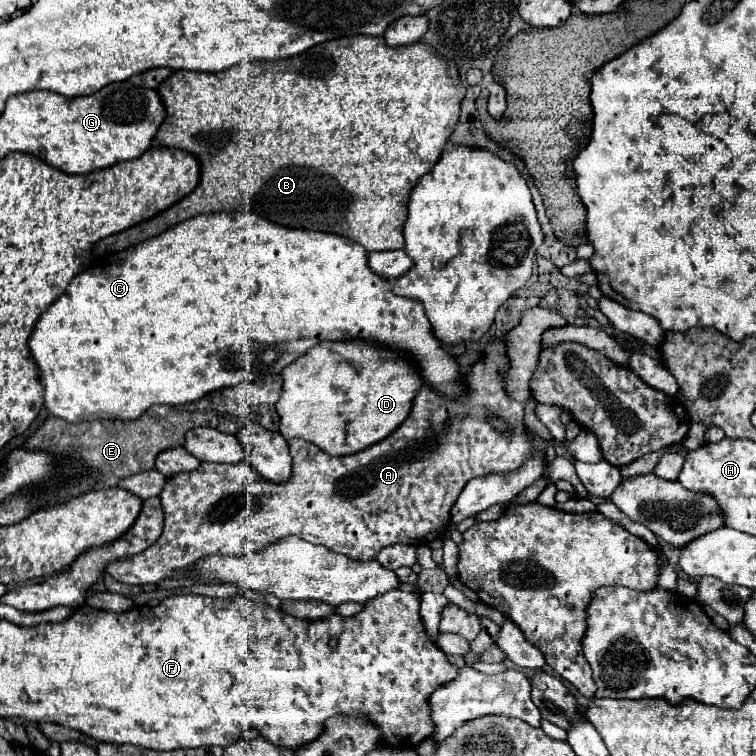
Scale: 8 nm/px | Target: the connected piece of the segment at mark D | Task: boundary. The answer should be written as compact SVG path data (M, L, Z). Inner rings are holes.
M326 341L316 343L306 355L286 367L282 373L282 395L276 403L280 415L280 433L286 439L306 439L330 455L358 453L394 433L410 413L414 395L422 387L418 371L410 359L398 359L394 351L382 351L372 343Z

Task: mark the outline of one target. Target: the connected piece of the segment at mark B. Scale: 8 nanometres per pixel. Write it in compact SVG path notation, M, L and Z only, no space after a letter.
M354 35L354 37L342 37L334 41L320 43L300 55L282 59L282 61L242 61L222 73L192 73L192 71L174 71L160 87L158 93L166 107L166 121L160 125L156 133L156 141L166 147L178 147L184 151L190 151L196 155L196 159L202 165L202 177L198 187L166 209L164 213L156 215L150 221L144 221L136 227L130 227L124 233L116 233L112 237L102 239L96 245L96 251L100 255L124 251L132 245L138 245L150 237L160 235L162 231L196 217L198 213L220 213L220 211L246 211L256 213L260 217L268 217L268 221L280 223L284 227L300 227L300 229L314 229L314 231L330 231L342 237L348 237L356 243L360 243L366 251L388 251L388 249L404 249L404 223L408 215L408 195L416 181L426 175L436 161L440 159L444 145L448 137L452 135L458 117L460 117L460 103L466 95L466 87L462 85L458 67L450 63L448 59L442 59L434 49L430 49L426 43L418 41L406 47L388 47L382 37L366 37L366 35Z

